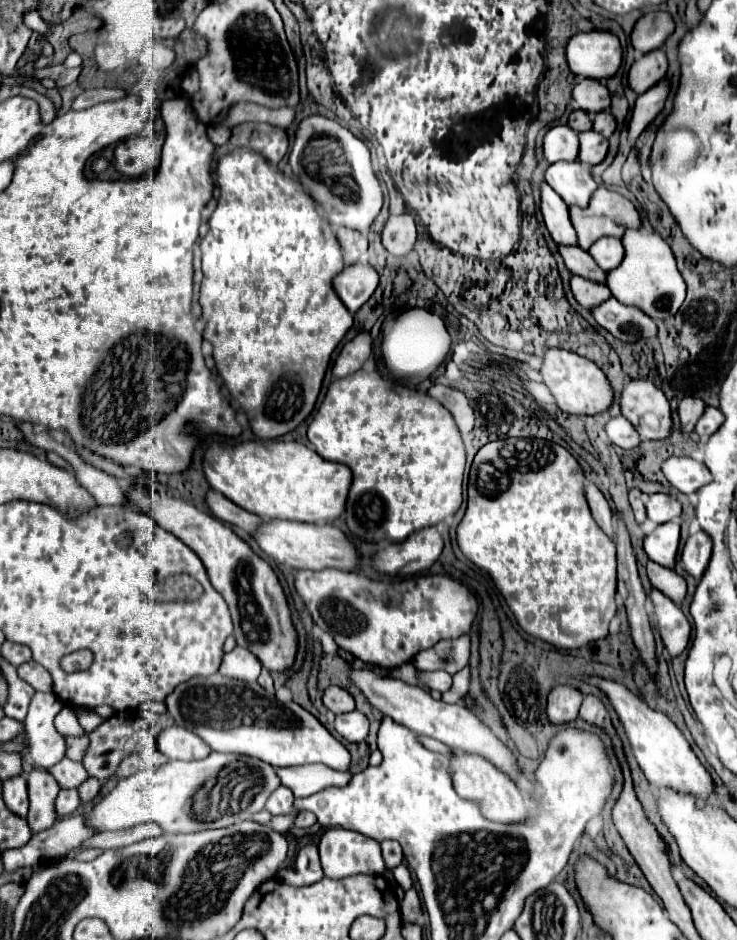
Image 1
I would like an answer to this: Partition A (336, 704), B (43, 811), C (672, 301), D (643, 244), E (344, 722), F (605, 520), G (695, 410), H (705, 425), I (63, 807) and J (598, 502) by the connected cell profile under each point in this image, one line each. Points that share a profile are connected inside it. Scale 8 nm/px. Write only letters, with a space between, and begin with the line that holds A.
A
B
C D
E
F J
G
H
I

